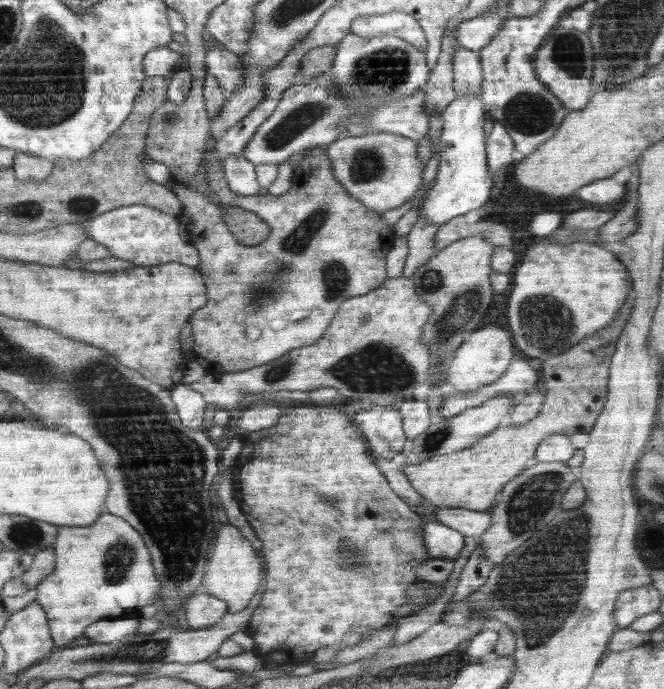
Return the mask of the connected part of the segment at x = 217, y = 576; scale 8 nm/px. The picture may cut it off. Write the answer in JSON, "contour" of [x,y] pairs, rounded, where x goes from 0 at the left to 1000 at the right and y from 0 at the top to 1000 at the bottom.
{"contour":[[[331,761],[325,771],[322,800],[318,801],[304,851],[310,853],[309,861],[337,869],[346,890],[357,890],[373,880],[377,868],[386,862],[386,856],[392,851],[392,819],[383,807],[383,795],[377,792],[377,787],[367,784],[361,769],[349,766],[349,763],[337,763],[337,766],[334,763],[337,761]]]}

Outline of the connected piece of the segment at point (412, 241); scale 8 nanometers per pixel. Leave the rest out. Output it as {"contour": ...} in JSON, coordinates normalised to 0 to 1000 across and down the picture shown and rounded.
{"contour":[[[630,318],[623,329],[613,340],[616,369],[604,401],[623,402],[627,392],[642,383],[654,367],[654,345],[660,334],[660,324],[648,324],[642,318]]]}

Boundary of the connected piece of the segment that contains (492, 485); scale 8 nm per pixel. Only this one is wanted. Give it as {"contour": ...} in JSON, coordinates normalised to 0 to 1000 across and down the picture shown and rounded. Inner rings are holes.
{"contour":[[[950,421],[943,431],[943,438],[937,440],[937,447],[931,448],[931,460],[925,460],[925,466],[919,467],[919,472],[904,478],[899,485],[877,492],[864,505],[855,507],[851,512],[833,517],[815,527],[812,554],[821,563],[819,583],[812,599],[801,610],[780,618],[768,617],[765,621],[747,621],[705,650],[678,656],[678,659],[666,659],[666,662],[654,662],[654,665],[633,671],[633,673],[623,673],[623,676],[620,673],[605,676],[605,687],[614,692],[623,711],[658,736],[687,736],[738,743],[735,737],[744,731],[744,720],[755,714],[762,702],[780,692],[780,688],[786,687],[786,682],[792,679],[789,673],[797,671],[798,665],[804,665],[804,659],[809,659],[809,649],[822,636],[831,630],[858,633],[870,627],[887,628],[899,615],[904,601],[910,598],[911,583],[917,575],[920,521],[928,512],[931,492],[937,488],[937,479],[941,479],[952,444],[955,444],[955,424]]]}

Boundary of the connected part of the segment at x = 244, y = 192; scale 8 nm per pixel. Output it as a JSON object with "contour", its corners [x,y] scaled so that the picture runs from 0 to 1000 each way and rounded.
{"contour":[[[340,225],[337,260],[348,279],[357,284],[389,283],[393,267],[387,264],[384,238],[367,225]]]}

